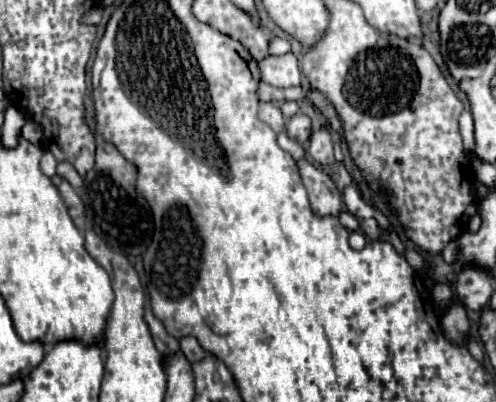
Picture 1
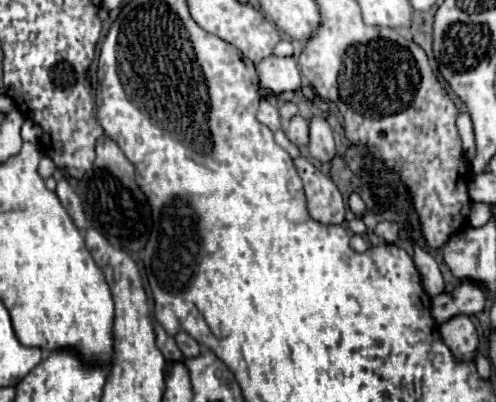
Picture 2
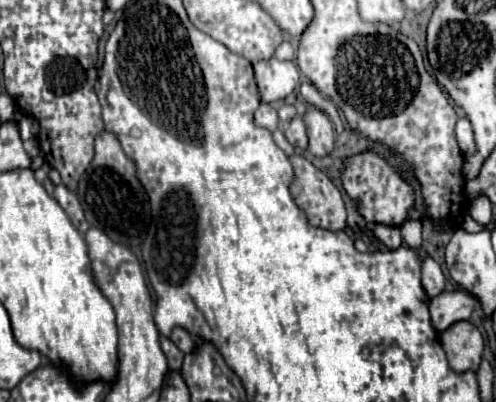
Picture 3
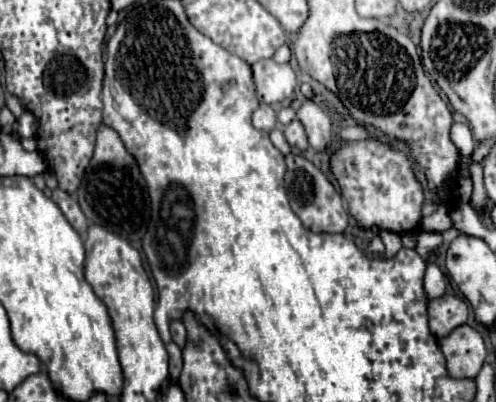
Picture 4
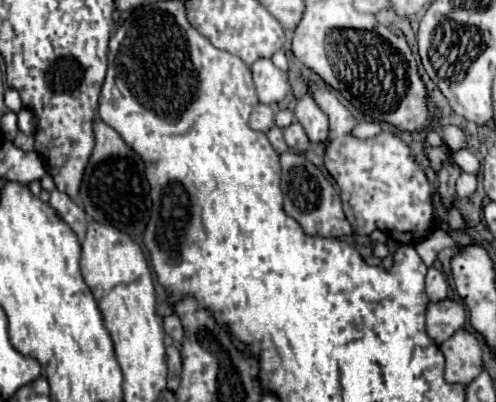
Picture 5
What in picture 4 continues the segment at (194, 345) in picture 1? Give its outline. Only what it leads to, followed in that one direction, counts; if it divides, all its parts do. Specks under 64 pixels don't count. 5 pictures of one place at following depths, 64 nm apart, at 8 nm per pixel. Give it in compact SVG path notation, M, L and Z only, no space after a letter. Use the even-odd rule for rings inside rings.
M172 320L170 322L170 334L172 334L172 340L182 348L184 342L186 342L186 328L180 320Z

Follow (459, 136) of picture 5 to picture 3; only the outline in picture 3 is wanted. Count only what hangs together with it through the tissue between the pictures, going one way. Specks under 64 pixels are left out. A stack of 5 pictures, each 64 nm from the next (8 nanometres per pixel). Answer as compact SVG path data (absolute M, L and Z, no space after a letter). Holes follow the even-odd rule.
M466 118L458 120L458 124L456 124L456 140L458 140L458 144L460 144L462 154L464 154L466 158L468 158L468 156L472 156L472 152L476 150L476 144L474 144L472 126L468 124L468 120L466 120Z

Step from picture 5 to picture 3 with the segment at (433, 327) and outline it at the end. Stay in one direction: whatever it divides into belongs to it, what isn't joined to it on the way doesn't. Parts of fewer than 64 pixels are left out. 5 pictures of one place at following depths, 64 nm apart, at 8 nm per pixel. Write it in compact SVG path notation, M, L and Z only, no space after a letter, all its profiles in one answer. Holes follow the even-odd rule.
M442 292L430 300L432 326L438 332L448 330L460 320L468 320L478 302L468 292Z

